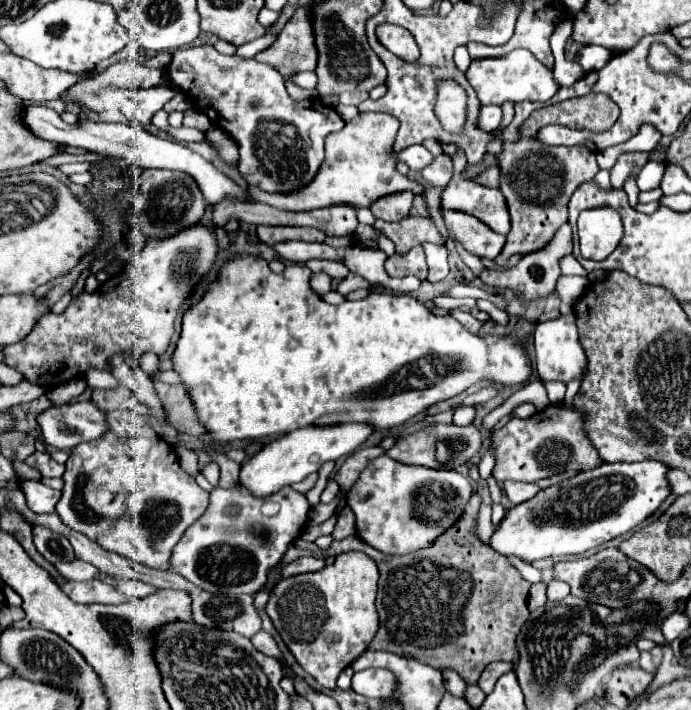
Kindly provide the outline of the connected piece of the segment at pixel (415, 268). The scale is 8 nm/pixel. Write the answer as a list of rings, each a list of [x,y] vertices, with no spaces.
[[[414,246],[410,252],[406,254],[394,254],[386,260],[386,272],[390,276],[418,276],[420,280],[426,280],[428,276],[428,266],[426,266],[426,258],[424,258],[424,250],[420,246]]]

